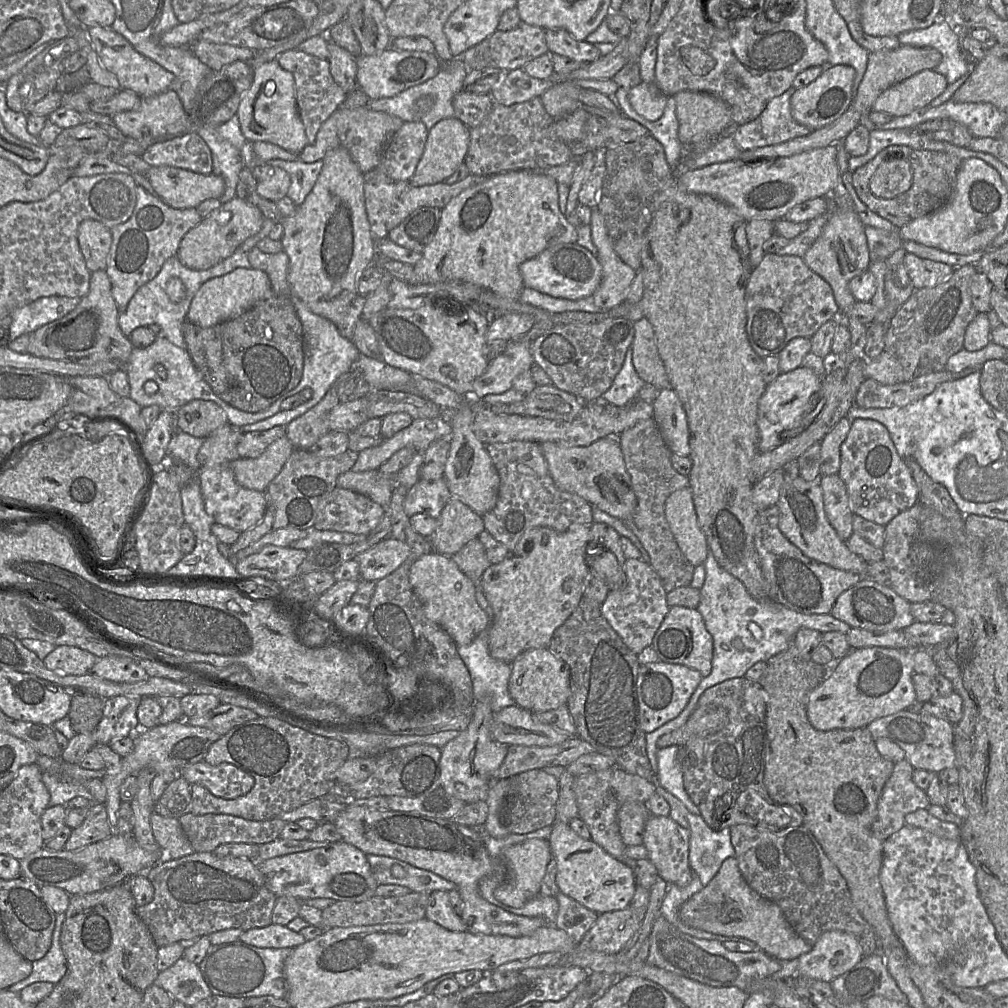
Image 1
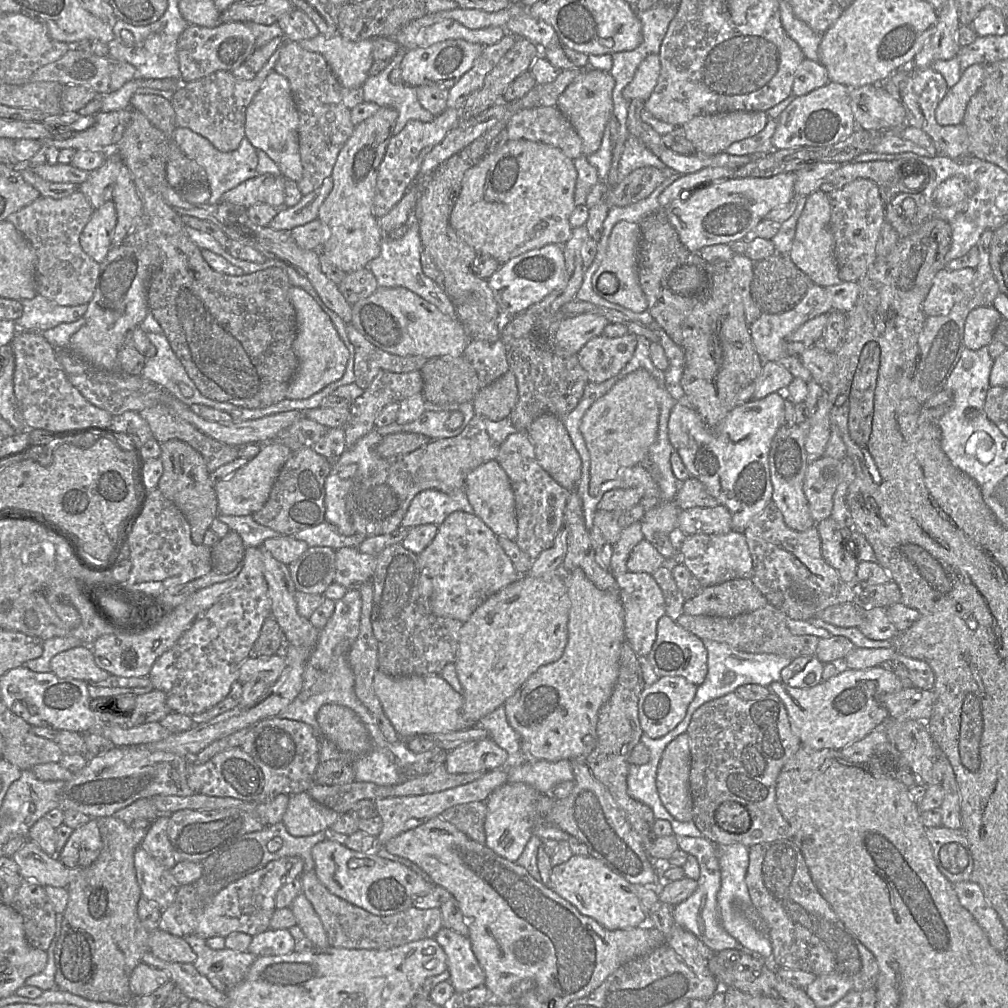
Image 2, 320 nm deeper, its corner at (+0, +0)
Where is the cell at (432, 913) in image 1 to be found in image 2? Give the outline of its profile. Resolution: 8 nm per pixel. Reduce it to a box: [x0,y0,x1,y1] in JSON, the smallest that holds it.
[435,927,485,996]

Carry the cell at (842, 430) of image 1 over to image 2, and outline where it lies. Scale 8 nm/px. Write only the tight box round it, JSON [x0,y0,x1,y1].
[803,456,853,523]

